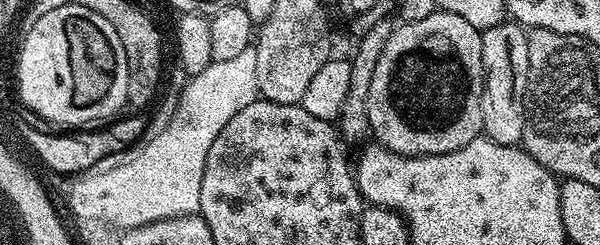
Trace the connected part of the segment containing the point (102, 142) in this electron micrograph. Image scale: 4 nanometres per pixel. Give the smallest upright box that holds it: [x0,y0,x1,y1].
[24,114,146,177]

